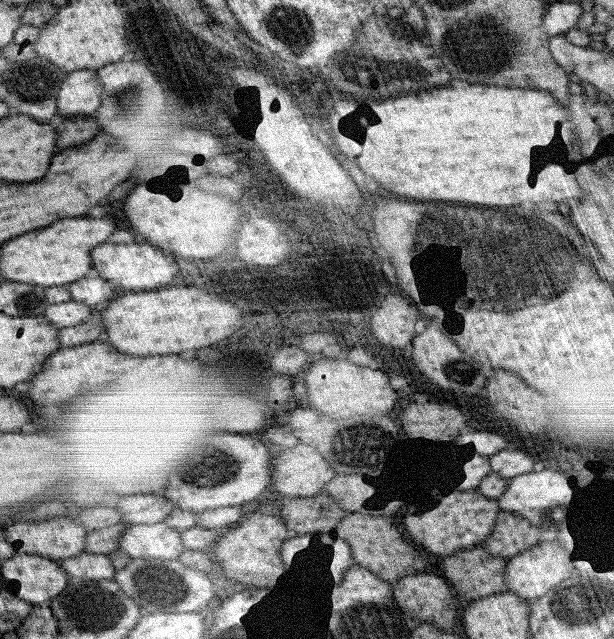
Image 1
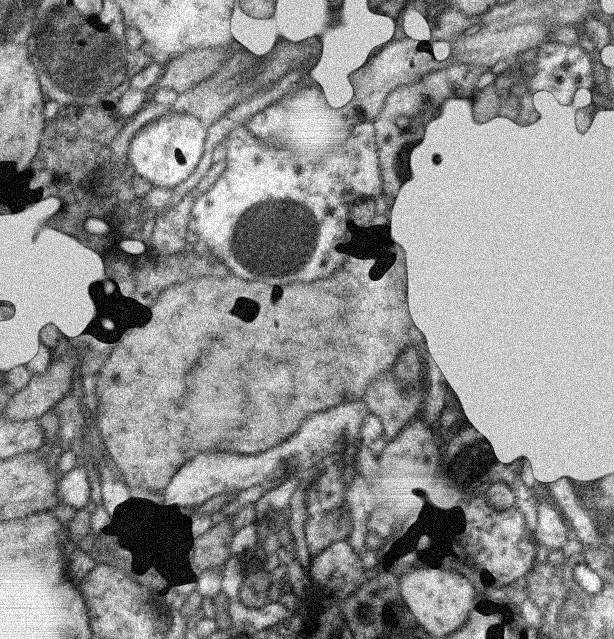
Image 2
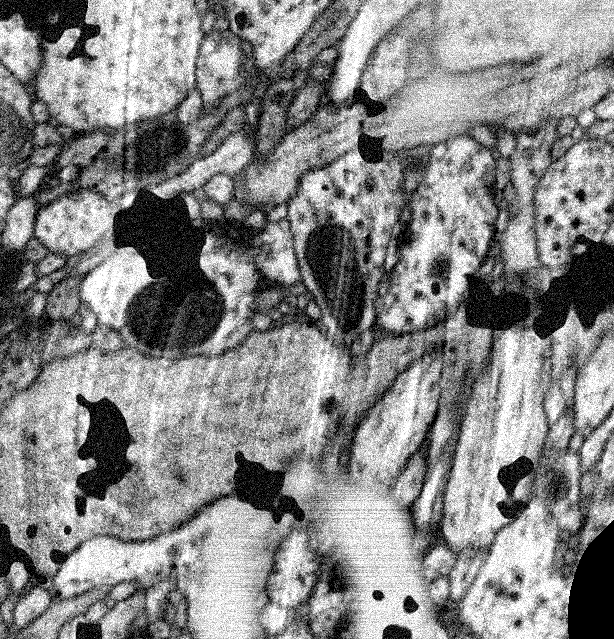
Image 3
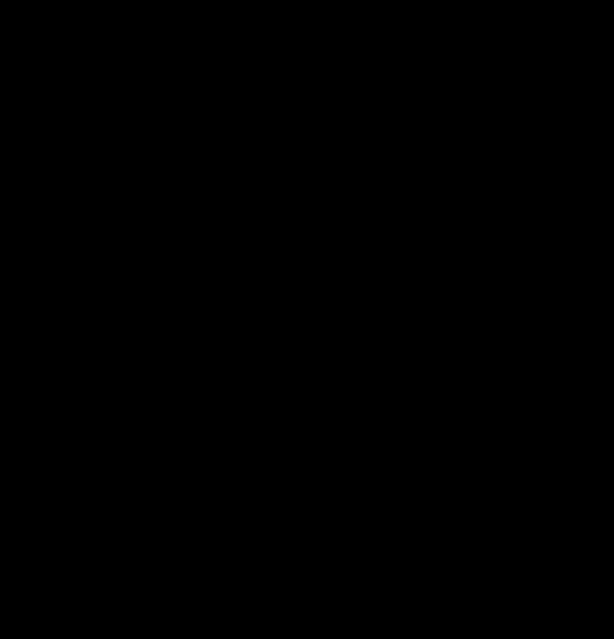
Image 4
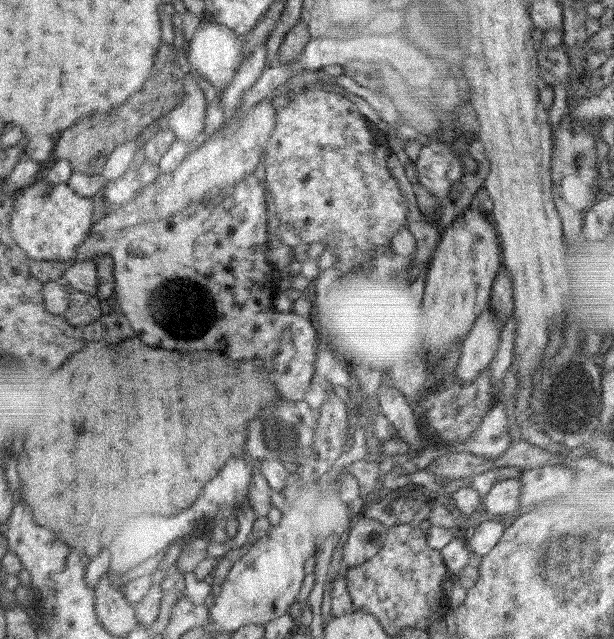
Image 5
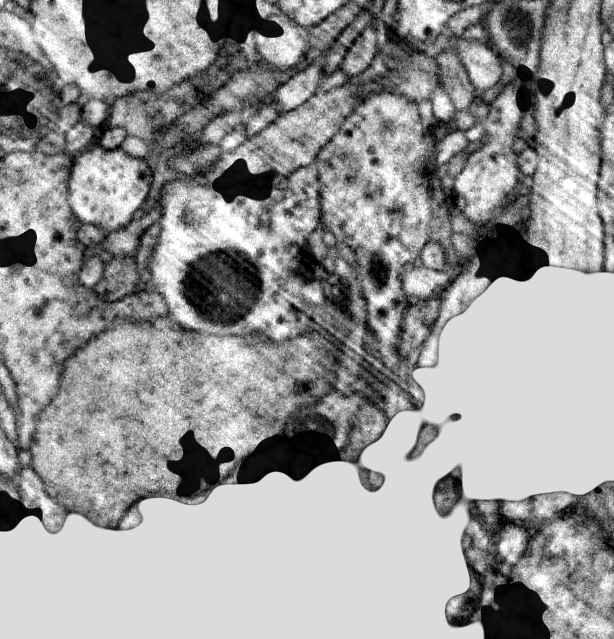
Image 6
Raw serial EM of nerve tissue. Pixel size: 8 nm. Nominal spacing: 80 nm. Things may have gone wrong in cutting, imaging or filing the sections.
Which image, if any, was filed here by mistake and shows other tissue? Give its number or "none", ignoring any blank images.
1

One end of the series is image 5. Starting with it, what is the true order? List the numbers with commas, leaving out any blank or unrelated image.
5, 6, 2, 3

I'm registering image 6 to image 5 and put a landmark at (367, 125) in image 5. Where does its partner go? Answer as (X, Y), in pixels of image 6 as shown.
(420, 129)

